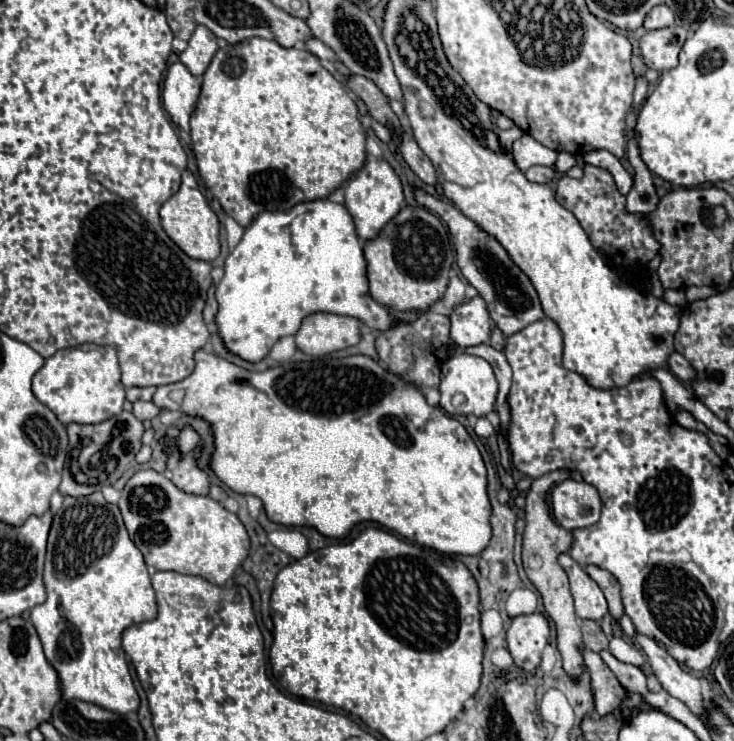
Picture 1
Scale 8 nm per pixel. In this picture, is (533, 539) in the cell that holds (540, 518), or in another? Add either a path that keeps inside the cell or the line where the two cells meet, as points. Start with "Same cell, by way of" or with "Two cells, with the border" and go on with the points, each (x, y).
Same cell, by way of (532, 528)

